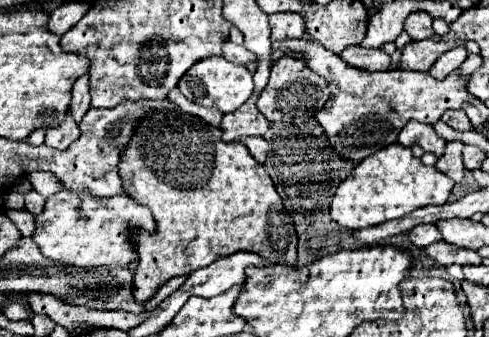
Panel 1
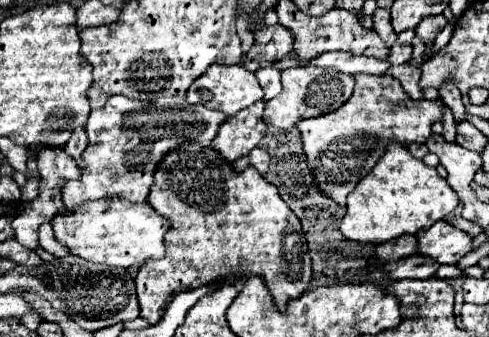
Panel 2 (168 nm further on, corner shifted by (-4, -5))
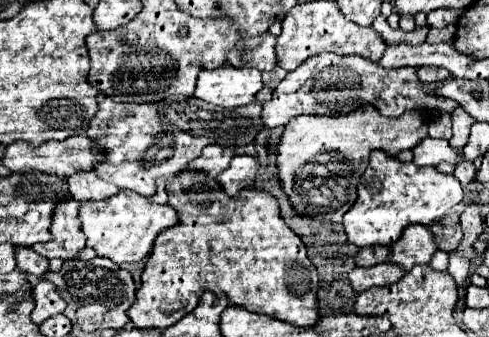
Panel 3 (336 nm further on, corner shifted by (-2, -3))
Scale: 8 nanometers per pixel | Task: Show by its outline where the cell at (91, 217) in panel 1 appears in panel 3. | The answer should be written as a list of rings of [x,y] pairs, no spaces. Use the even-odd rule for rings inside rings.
[[[119,191],[117,195],[103,201],[83,201],[79,209],[79,221],[81,231],[87,239],[87,247],[97,251],[99,257],[107,257],[113,263],[121,265],[145,259],[153,249],[155,237],[163,229],[173,227],[179,219],[177,211],[169,205],[153,203],[151,199],[133,191]]]

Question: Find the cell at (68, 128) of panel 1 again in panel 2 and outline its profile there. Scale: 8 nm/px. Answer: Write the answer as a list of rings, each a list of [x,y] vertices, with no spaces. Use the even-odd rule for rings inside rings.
[[[53,147],[43,149],[43,151],[39,153],[39,157],[37,157],[37,165],[39,165],[39,175],[41,175],[39,195],[37,195],[31,203],[27,203],[25,209],[23,209],[23,211],[17,215],[17,219],[13,221],[15,239],[17,239],[23,247],[27,247],[27,249],[31,249],[31,251],[37,251],[37,249],[39,249],[39,237],[37,237],[39,227],[41,227],[43,223],[51,223],[51,217],[55,217],[55,213],[59,213],[59,209],[63,209],[63,213],[69,211],[69,209],[63,205],[61,189],[65,187],[67,181],[79,177],[79,173],[81,173],[79,167],[75,165],[75,161],[65,153],[63,147],[61,147],[61,149],[59,149],[59,147],[57,147],[57,149],[53,149]]]

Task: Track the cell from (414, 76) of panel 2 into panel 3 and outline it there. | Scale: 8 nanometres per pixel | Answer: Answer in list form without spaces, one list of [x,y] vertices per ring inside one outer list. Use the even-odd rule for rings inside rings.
[[[417,67],[417,77],[425,83],[435,83],[435,81],[449,77],[449,71],[441,69],[441,67]]]

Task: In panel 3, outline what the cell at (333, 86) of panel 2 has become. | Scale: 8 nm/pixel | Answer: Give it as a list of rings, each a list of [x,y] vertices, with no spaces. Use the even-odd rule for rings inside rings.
[[[333,53],[309,57],[295,71],[289,71],[287,77],[273,91],[273,99],[263,103],[261,119],[265,127],[285,127],[291,117],[297,115],[343,115],[355,111],[357,107],[371,103],[385,117],[399,117],[409,109],[431,109],[451,113],[457,103],[445,97],[427,93],[419,87],[415,67],[383,69],[381,65],[363,59],[363,57],[339,57]]]

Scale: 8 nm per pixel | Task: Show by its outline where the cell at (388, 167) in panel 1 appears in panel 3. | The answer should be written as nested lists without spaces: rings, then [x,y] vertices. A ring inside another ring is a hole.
[[[373,151],[369,157],[369,167],[365,169],[359,183],[359,197],[343,215],[343,227],[349,243],[357,247],[391,247],[409,223],[431,225],[433,221],[441,219],[451,207],[461,203],[461,199],[463,189],[453,175],[441,173],[435,167],[403,163],[387,155],[385,151]]]

